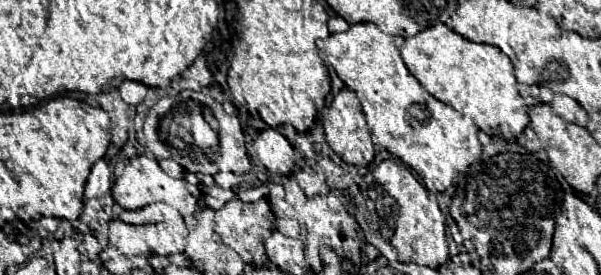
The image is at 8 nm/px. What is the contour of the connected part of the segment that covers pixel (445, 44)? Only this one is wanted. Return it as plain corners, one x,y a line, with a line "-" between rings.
438,24
408,36
400,48
400,56
428,94
470,116
488,136
512,140
528,124
526,106
516,92
514,66
500,48
466,40
444,24

